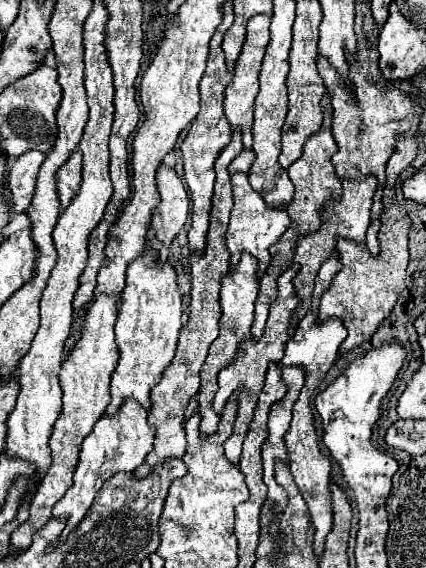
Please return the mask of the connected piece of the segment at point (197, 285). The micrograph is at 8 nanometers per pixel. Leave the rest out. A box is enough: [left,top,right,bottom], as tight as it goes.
[134,132,242,478]

